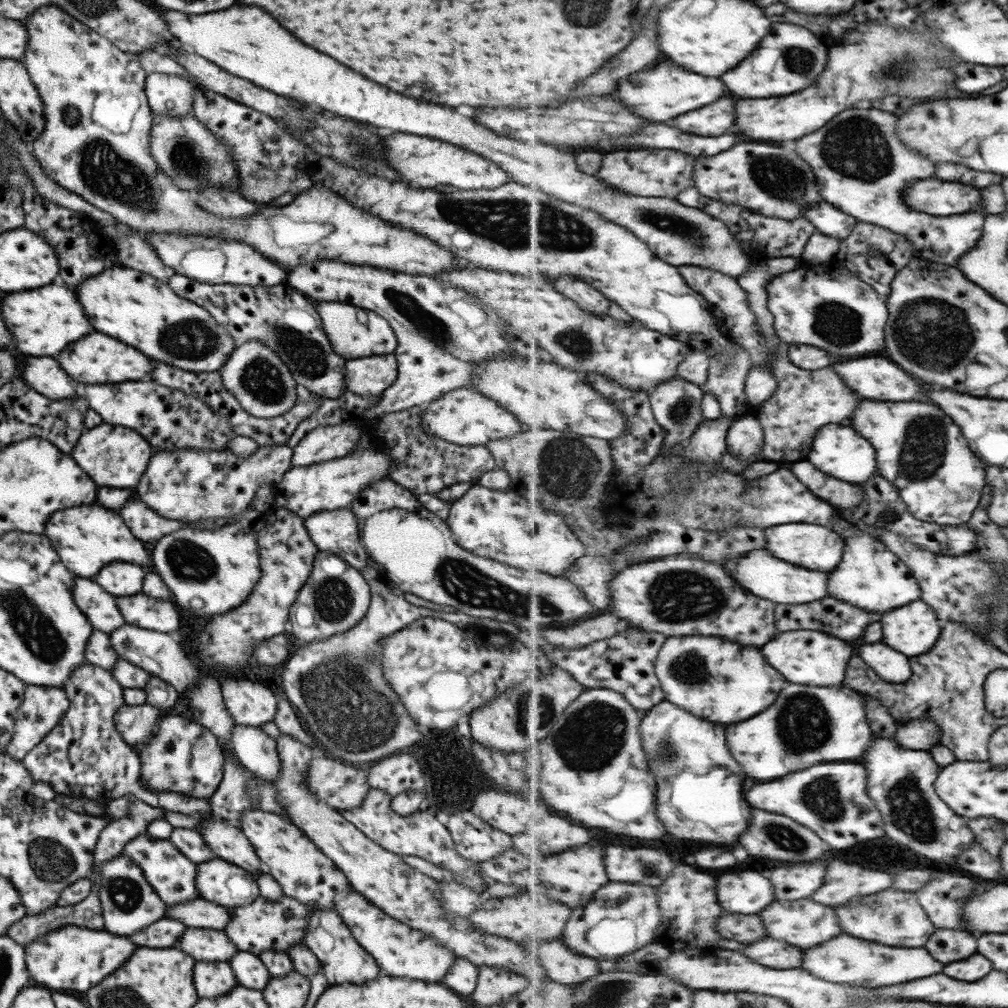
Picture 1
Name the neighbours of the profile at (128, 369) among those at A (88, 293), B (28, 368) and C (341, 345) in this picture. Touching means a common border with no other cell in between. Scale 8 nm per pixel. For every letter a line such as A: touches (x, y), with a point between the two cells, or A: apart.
A: touches (125, 344)
B: touches (64, 371)
C: apart

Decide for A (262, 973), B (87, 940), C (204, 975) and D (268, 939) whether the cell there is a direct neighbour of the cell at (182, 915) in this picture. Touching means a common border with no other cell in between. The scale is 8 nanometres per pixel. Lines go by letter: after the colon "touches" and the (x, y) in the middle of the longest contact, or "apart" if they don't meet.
A: apart
B: apart
C: apart
D: touches (229, 918)

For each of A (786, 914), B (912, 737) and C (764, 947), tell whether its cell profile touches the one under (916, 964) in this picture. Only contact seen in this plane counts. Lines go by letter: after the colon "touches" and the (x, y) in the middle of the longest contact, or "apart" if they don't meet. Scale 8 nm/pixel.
A: touches (823, 942)
B: apart
C: touches (803, 957)

